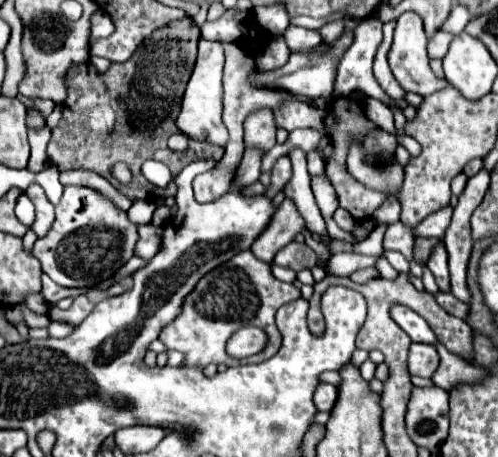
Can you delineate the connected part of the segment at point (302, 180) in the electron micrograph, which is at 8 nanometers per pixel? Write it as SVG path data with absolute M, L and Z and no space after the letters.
M291 149L287 153L287 157L293 163L293 177L291 181L285 185L283 193L287 199L291 199L297 207L297 211L301 213L307 229L311 233L321 235L321 243L329 249L329 233L327 233L327 225L325 219L315 203L313 191L311 191L311 177L307 173L307 153L301 149Z

